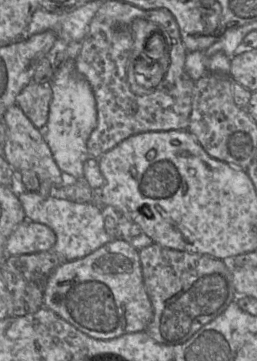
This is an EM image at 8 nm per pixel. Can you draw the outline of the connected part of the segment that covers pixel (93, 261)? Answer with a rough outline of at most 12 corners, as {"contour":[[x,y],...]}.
{"contour":[[139,250],[63,262],[43,307],[98,340],[145,331]]}

